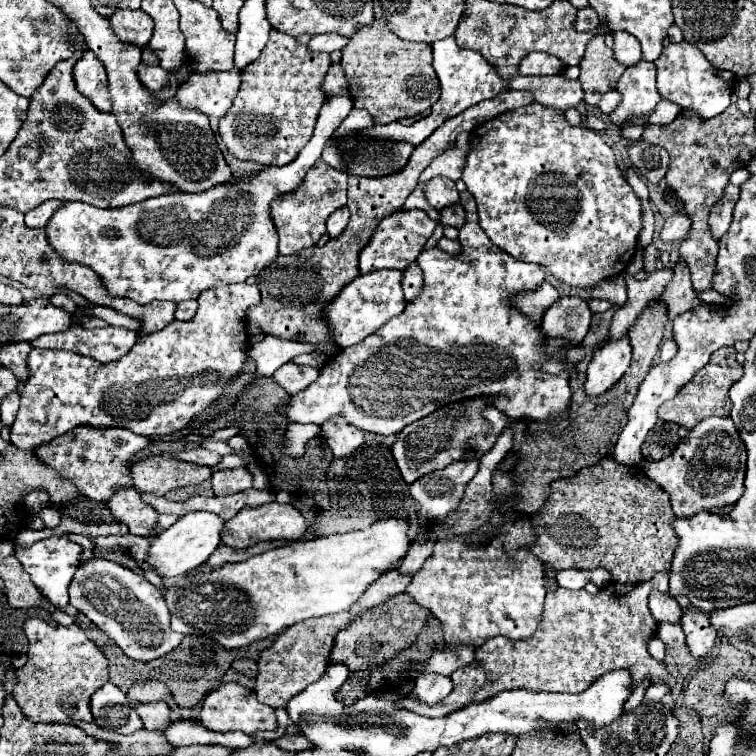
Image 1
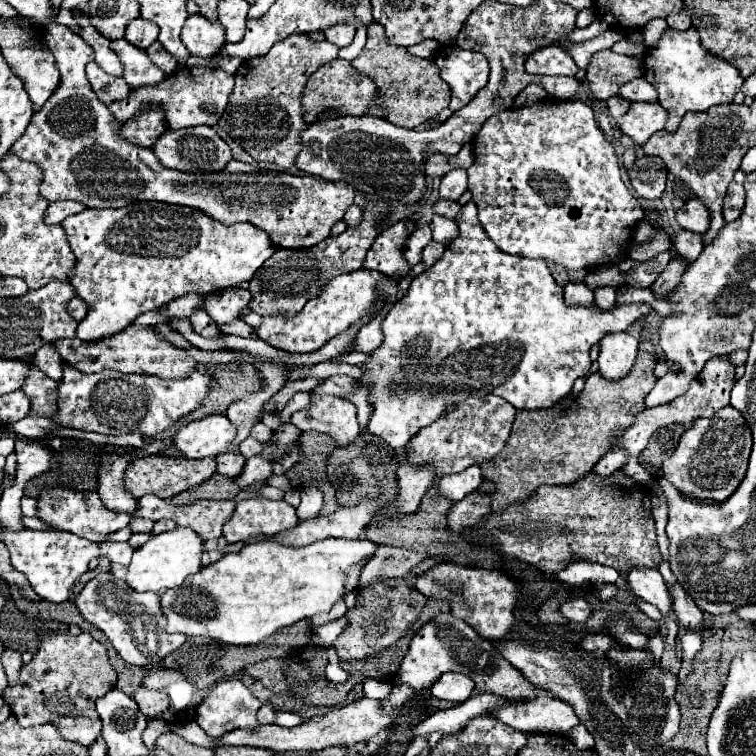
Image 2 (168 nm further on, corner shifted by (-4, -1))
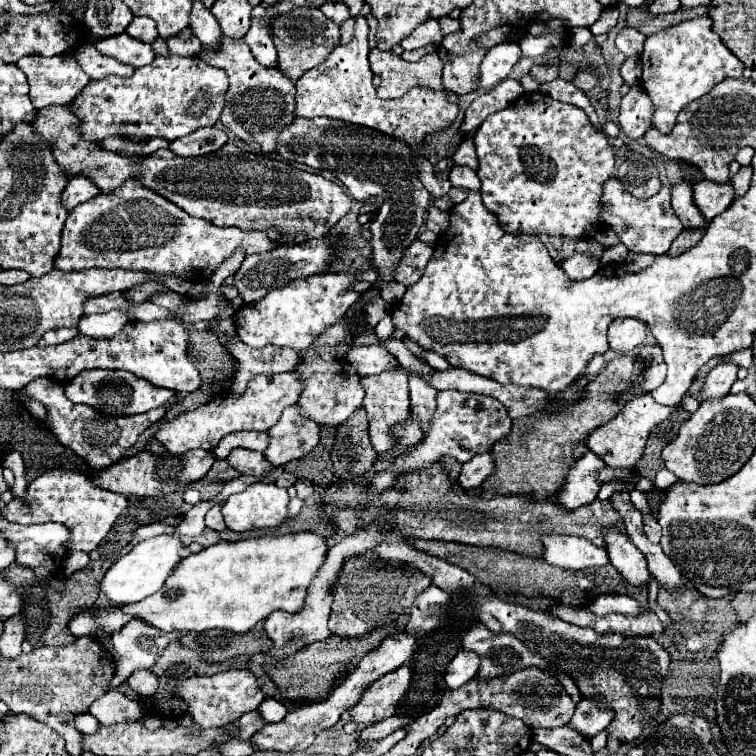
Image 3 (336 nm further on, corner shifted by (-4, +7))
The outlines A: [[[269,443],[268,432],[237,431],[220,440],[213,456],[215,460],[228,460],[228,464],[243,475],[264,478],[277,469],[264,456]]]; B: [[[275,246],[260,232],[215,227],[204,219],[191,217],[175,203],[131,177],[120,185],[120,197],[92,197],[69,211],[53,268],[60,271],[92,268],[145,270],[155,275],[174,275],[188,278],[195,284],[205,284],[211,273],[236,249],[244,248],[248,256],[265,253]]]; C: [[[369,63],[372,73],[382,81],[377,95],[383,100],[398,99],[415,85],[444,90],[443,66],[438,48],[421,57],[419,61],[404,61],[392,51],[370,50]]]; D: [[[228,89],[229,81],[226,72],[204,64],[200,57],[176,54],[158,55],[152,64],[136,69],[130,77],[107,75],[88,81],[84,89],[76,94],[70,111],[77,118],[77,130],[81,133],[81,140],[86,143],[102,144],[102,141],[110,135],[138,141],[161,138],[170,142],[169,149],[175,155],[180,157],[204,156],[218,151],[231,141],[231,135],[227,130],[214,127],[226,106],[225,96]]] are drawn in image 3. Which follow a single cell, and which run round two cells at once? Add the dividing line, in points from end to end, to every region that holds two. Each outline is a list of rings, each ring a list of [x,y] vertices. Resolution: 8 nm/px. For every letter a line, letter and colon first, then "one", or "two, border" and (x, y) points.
A: two, border (262, 452), (238, 448), (227, 459)
B: one
C: one
D: two, border (213, 127), (198, 128), (170, 142)

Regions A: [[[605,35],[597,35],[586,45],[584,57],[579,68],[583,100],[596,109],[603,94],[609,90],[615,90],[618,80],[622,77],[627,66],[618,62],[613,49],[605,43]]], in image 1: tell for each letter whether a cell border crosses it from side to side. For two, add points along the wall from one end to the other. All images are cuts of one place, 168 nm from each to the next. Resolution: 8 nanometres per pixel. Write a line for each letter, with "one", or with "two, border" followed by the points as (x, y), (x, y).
A: one

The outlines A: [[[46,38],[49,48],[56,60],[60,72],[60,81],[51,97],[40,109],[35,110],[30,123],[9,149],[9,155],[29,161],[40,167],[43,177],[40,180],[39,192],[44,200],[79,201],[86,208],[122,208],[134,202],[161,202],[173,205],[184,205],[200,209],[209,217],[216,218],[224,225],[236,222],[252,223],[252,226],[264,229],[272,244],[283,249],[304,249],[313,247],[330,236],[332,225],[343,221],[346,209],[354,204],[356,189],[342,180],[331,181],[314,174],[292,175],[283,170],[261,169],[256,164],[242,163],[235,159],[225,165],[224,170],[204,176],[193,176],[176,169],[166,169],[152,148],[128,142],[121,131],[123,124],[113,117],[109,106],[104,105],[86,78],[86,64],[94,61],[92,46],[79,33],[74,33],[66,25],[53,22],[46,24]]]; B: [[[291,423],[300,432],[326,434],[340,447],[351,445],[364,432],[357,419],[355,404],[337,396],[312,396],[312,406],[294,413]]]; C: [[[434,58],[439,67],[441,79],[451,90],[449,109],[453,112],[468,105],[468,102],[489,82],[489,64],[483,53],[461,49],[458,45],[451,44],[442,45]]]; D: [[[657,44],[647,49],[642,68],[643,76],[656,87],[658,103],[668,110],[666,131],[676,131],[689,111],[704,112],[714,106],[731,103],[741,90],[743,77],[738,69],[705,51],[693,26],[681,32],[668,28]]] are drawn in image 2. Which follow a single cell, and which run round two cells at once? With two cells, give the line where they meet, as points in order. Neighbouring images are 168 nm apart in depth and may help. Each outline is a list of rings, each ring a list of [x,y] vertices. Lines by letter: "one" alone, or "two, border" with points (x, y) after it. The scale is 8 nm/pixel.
A: one
B: one
C: one
D: one

